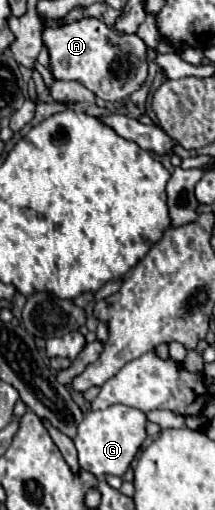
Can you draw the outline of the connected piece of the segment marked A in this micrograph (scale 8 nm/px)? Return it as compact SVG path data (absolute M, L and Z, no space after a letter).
M41 18L43 44L49 50L51 72L55 80L75 80L89 88L97 98L119 102L135 92L147 78L147 46L135 34L121 36L107 28L97 18L81 18L71 24L61 24L61 18L47 22Z

